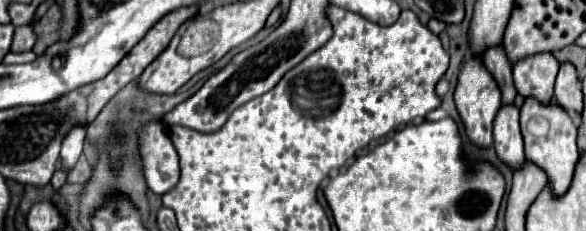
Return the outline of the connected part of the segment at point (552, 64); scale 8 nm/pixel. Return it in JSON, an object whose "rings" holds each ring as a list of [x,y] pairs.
{"rings":[[[533,55],[529,59],[523,59],[513,67],[515,89],[523,99],[535,97],[539,103],[549,105],[557,71],[559,63],[553,55]]]}

